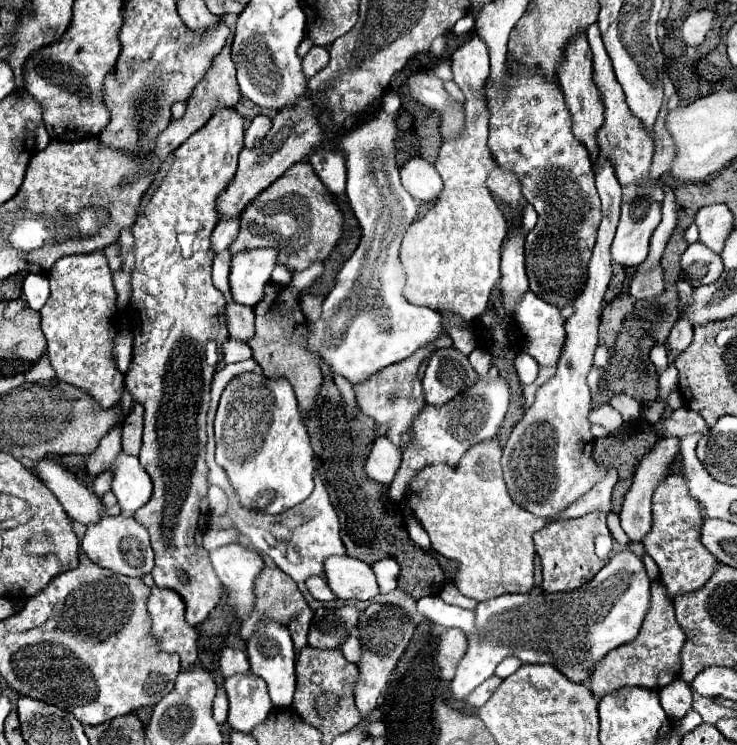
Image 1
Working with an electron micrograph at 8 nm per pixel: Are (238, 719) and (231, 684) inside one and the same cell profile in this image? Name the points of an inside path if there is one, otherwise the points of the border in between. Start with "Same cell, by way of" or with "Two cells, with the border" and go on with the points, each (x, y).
Same cell, by way of (234, 702)

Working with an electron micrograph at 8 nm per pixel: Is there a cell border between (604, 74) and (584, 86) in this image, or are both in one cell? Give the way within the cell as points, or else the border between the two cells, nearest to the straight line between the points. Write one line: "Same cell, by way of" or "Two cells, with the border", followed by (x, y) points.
Two cells, with the border (586, 34), (591, 51), (593, 52), (594, 80), (601, 92), (605, 106), (605, 122), (598, 132), (600, 153), (597, 162), (594, 164)

